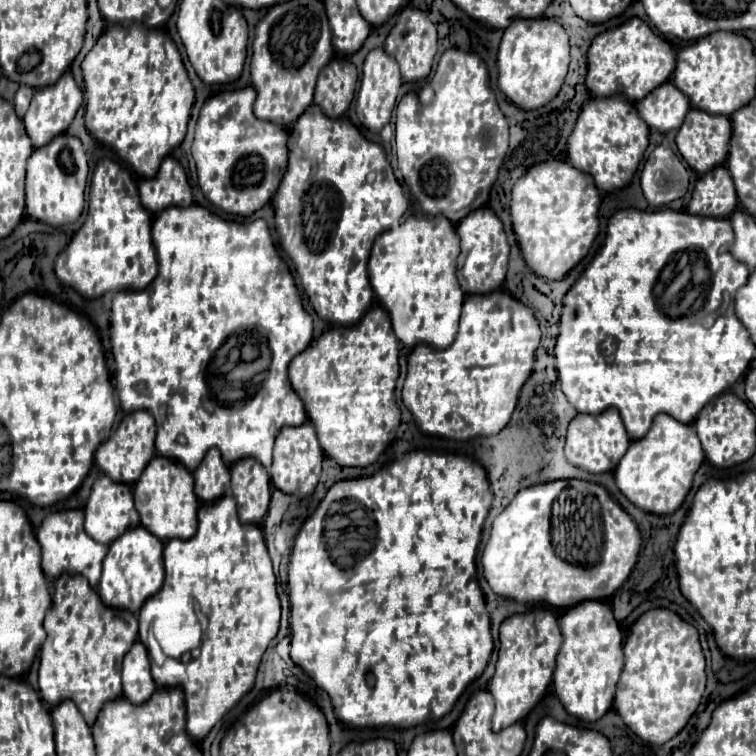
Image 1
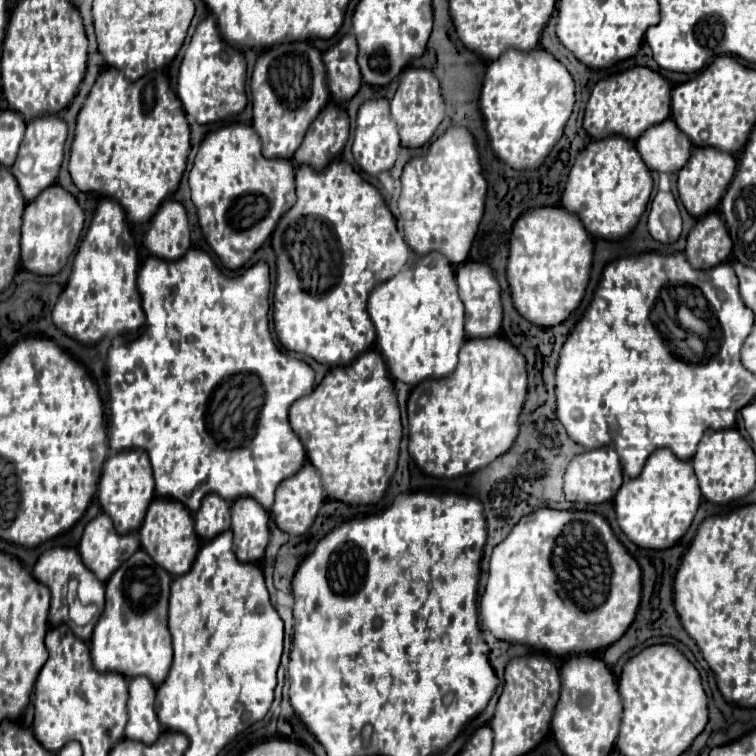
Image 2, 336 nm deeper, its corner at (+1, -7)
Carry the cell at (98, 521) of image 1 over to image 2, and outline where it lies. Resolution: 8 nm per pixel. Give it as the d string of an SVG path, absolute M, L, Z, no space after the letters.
M101 512L85 526L83 538L79 542L83 564L101 582L105 582L115 572L115 568L119 568L119 564L127 560L127 556L131 556L135 550L139 550L139 538L119 536L105 512Z

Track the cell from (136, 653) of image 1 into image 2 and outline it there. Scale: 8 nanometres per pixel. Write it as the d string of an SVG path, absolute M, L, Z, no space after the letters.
M147 676L129 680L127 712L129 722L125 726L125 738L153 744L161 732L161 724L155 716L155 686Z

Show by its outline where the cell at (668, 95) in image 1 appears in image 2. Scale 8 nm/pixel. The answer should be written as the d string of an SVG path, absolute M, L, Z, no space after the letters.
M671 118L645 130L635 146L647 168L657 172L679 172L687 164L693 148L691 140L675 128Z

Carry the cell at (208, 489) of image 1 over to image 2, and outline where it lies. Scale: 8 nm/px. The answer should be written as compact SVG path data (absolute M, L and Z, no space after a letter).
M211 492L211 496L203 498L199 512L195 512L195 532L201 538L209 540L225 532L229 526L231 526L231 502Z

